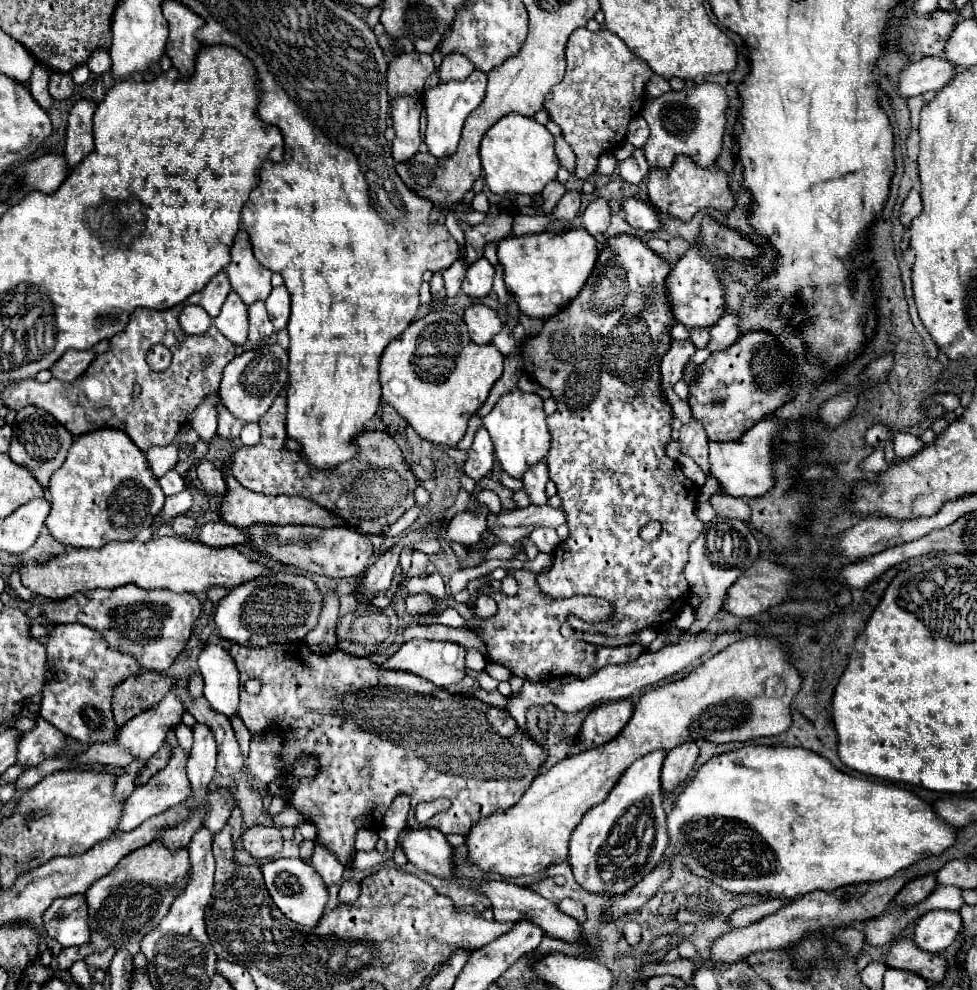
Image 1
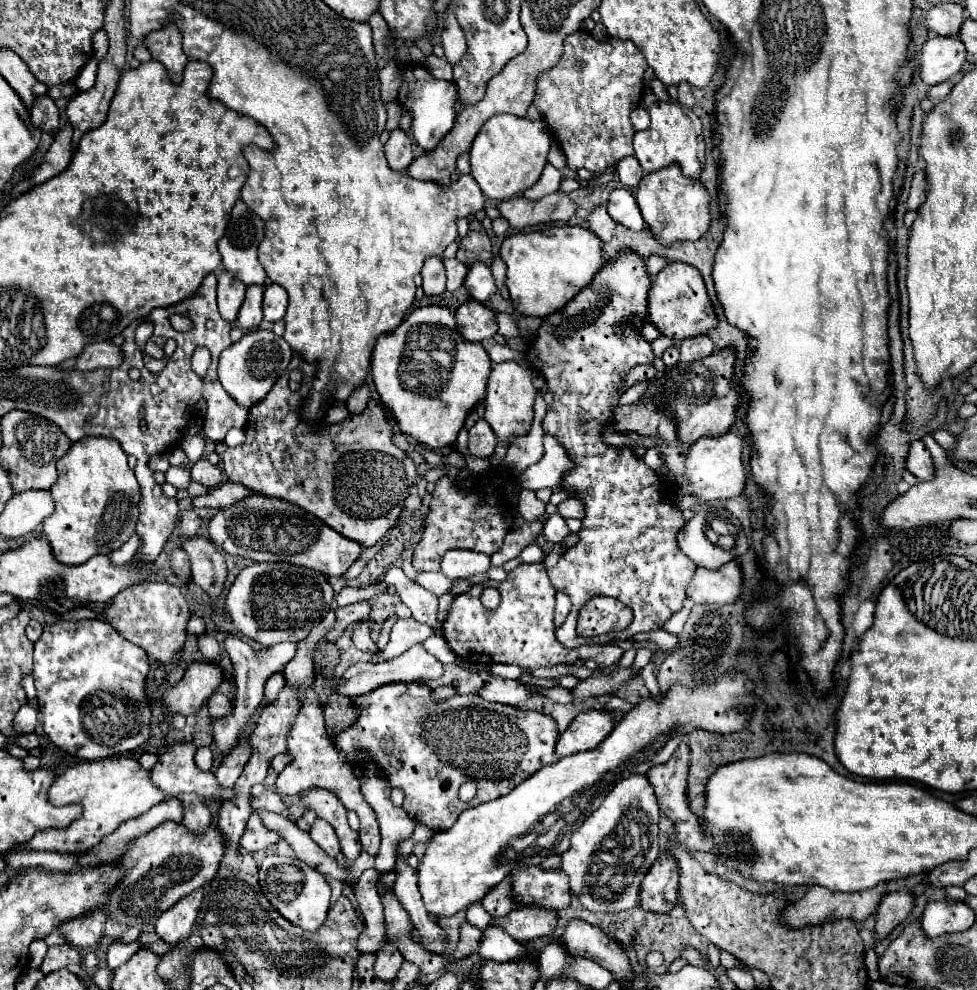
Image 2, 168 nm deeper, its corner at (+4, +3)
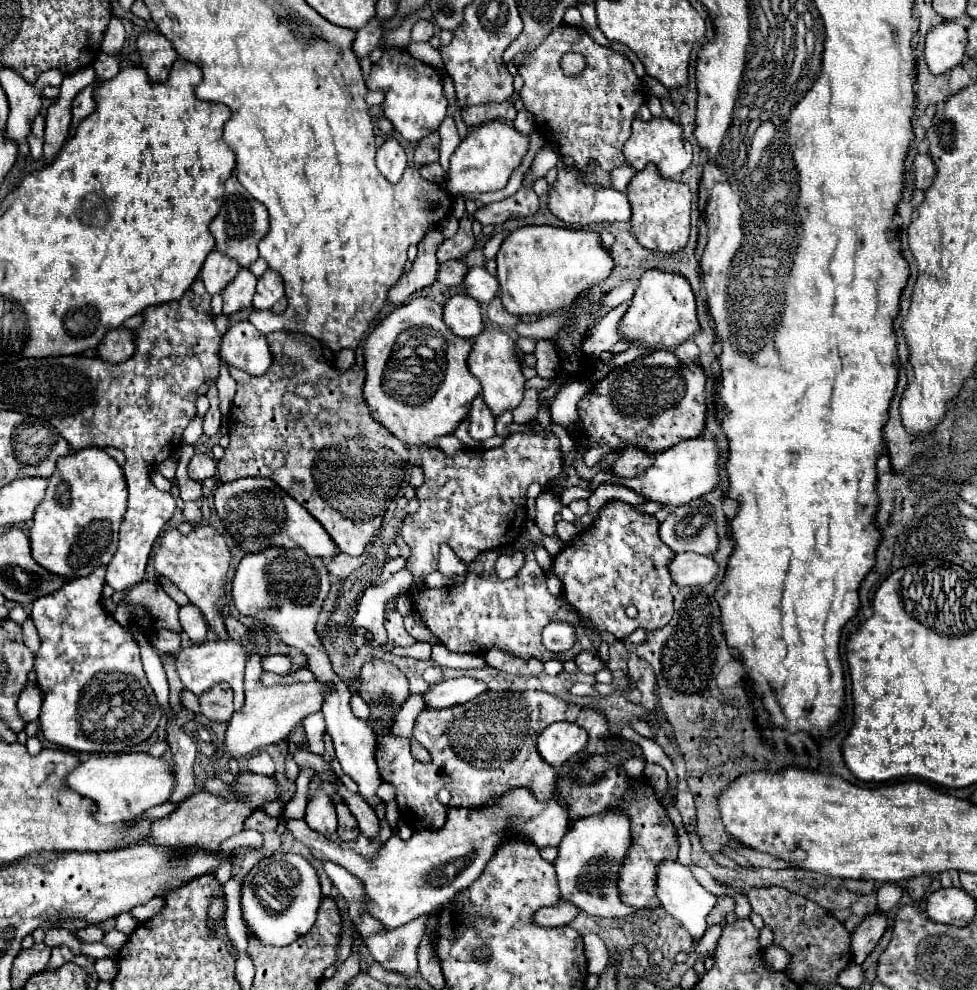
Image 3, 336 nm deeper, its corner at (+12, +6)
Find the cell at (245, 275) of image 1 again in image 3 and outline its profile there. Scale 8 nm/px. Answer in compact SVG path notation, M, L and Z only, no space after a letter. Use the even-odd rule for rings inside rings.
M232 174L226 180L226 194L222 208L218 216L212 220L212 236L216 238L216 250L240 264L240 268L250 268L252 262L258 260L258 242L268 232L268 210L264 204L254 200L236 180L236 174Z

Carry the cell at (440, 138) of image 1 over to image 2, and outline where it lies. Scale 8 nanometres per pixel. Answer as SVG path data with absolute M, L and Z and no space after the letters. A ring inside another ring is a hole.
M406 65L404 73L402 73L402 87L398 91L398 101L410 111L412 115L412 135L416 139L416 143L424 149L424 151L432 151L446 135L448 131L454 127L456 121L456 113L454 113L454 101L456 101L456 85L452 81L442 81L432 77L426 67L422 65Z

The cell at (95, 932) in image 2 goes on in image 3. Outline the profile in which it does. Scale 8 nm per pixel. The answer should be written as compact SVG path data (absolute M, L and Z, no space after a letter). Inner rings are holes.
M90 924L90 926L82 928L82 932L78 932L78 938L80 938L82 942L100 942L102 936L104 936L102 928L100 928L100 926L94 926L94 924Z

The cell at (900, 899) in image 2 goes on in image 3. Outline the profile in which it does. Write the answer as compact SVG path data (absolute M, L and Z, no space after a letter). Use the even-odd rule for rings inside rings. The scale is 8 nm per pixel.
M884 912L868 914L860 926L852 932L852 956L856 964L862 964L866 956L874 950L878 940L882 938L884 930L888 926L888 918Z

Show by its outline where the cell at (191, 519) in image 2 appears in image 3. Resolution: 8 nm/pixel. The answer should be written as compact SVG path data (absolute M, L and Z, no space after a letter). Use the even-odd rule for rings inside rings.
M188 502L188 504L184 506L182 514L184 514L186 522L190 522L190 524L194 524L194 522L198 522L198 520L202 518L202 510L200 510L200 506L198 506L196 502Z

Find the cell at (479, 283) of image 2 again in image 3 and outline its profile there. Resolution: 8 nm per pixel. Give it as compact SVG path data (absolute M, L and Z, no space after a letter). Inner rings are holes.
M556 226L516 228L504 238L496 256L496 264L498 280L488 274L484 266L474 266L464 278L464 288L468 296L480 304L488 304L500 288L500 300L504 308L516 316L554 314L556 310L570 306L576 298L598 286L614 266L608 250L602 246L598 232Z

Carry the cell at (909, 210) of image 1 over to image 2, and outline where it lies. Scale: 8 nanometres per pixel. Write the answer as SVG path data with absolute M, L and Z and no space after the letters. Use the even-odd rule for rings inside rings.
M916 171L912 177L910 197L908 197L908 209L918 209L926 199L926 173Z

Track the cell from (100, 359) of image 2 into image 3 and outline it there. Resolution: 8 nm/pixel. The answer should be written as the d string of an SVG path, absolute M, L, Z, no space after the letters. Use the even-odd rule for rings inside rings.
M110 330L96 350L96 356L104 362L124 362L134 354L134 334L132 330Z

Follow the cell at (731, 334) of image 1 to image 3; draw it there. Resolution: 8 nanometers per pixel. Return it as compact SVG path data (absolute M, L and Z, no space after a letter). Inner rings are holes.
M690 338L690 340L682 342L682 344L676 348L674 354L678 356L680 362L696 362L696 360L698 360L698 346L696 346L696 342Z

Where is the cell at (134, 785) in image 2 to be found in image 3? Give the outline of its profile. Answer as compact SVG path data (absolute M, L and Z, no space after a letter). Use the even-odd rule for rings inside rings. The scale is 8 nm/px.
M144 752L90 756L80 762L68 776L66 786L84 798L96 802L94 818L100 824L118 824L138 818L144 810L168 802L174 790L172 768L162 758L152 758Z

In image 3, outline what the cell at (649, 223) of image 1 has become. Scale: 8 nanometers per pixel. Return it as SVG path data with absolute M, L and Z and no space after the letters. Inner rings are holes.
M560 170L558 180L554 188L548 194L548 208L554 216L568 224L606 224L606 222L630 222L630 202L626 194L614 190L614 188L594 188L586 182L582 182L580 172L572 170Z

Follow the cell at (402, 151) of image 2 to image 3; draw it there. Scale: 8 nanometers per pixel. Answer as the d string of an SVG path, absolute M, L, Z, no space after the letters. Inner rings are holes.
M386 138L386 142L376 152L376 166L386 176L388 182L398 182L406 168L406 152L396 138Z

